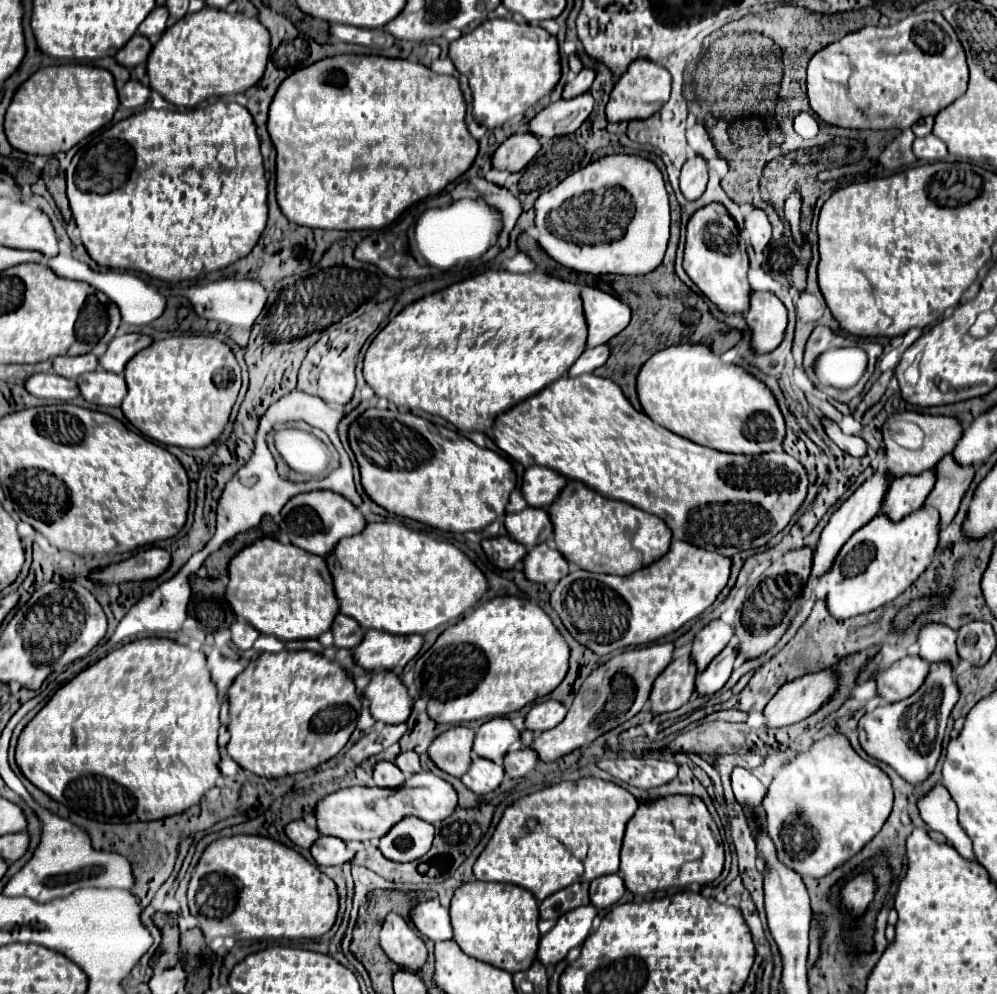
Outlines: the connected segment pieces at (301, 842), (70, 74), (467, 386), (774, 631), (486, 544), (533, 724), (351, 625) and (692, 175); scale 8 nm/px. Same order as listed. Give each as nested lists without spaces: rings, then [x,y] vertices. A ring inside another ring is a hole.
[[[303,819],[299,821],[291,821],[287,827],[285,827],[285,835],[299,847],[311,847],[313,841],[319,837],[319,831],[315,827],[309,827]]]
[[[53,65],[33,73],[15,91],[5,113],[5,135],[13,149],[31,155],[69,151],[87,135],[105,127],[119,105],[113,75],[91,65]]]
[[[487,269],[485,272],[469,277],[465,281],[459,281],[449,285],[447,289],[441,289],[437,293],[425,295],[423,299],[417,299],[415,303],[407,305],[397,317],[393,317],[371,341],[365,359],[363,359],[363,377],[367,385],[375,391],[377,397],[385,397],[389,403],[397,407],[407,407],[407,409],[421,409],[431,415],[439,415],[445,421],[453,423],[461,431],[481,431],[487,433],[493,427],[493,421],[499,413],[515,407],[517,403],[525,401],[527,397],[533,397],[559,377],[563,377],[569,367],[579,359],[579,355],[585,351],[585,341],[587,341],[587,325],[583,317],[583,305],[581,305],[581,295],[579,287],[575,287],[569,281],[561,281],[557,277],[551,277],[541,271],[531,271],[531,273],[509,273],[507,270]]]
[[[809,547],[787,551],[769,569],[765,569],[763,575],[759,575],[757,581],[747,589],[745,603],[735,621],[735,637],[733,637],[733,643],[737,645],[741,657],[745,659],[759,657],[781,639],[791,619],[797,615],[797,607],[799,607],[797,599],[809,579],[811,559],[813,559],[813,551]]]
[[[511,537],[483,539],[481,547],[497,569],[513,569],[527,553],[527,549],[517,541],[511,541]]]
[[[555,699],[539,701],[533,705],[533,709],[527,713],[525,727],[533,733],[543,733],[559,725],[567,715],[567,707]]]
[[[341,613],[335,617],[331,625],[331,633],[333,633],[333,645],[345,649],[353,649],[363,639],[363,629],[357,625],[357,621]]]
[[[691,157],[685,161],[679,175],[679,189],[687,201],[695,201],[703,195],[707,185],[707,163],[701,157]]]

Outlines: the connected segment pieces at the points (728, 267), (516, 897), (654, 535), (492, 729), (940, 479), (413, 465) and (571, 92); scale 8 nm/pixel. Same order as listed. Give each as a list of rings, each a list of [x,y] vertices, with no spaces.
[[[709,203],[707,207],[695,211],[689,219],[683,269],[699,287],[699,291],[723,313],[745,313],[749,309],[751,287],[747,281],[747,251],[743,253],[743,239],[739,237],[739,229],[721,203]]]
[[[469,881],[455,889],[451,899],[451,925],[455,943],[471,957],[491,963],[509,973],[525,971],[535,961],[539,945],[539,909],[535,897],[517,885]]]
[[[569,481],[549,507],[555,545],[569,563],[585,571],[629,575],[661,559],[671,543],[671,531],[659,517],[625,501],[613,501],[589,489],[581,481]]]
[[[495,717],[477,729],[473,751],[479,757],[491,759],[503,765],[503,757],[507,749],[515,741],[519,741],[519,737],[521,737],[521,731],[507,717]]]
[[[951,455],[943,457],[937,467],[937,481],[931,489],[929,497],[925,499],[925,507],[937,507],[941,525],[949,525],[959,509],[959,503],[975,475],[973,467],[961,467],[955,463]]]
[[[367,409],[349,425],[349,445],[359,463],[361,485],[377,505],[441,531],[465,533],[485,529],[497,517],[505,515],[505,505],[515,489],[515,471],[505,457],[477,447],[459,431],[435,425],[413,413]]]
[[[581,69],[581,73],[573,81],[569,81],[565,85],[561,97],[563,99],[573,99],[573,97],[577,97],[581,93],[587,93],[589,87],[591,87],[591,83],[593,83],[593,77],[595,77],[595,73],[591,69]]]

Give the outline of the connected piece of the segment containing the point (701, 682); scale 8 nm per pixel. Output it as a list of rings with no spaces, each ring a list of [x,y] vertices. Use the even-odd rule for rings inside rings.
[[[727,645],[715,659],[709,663],[709,667],[697,675],[697,695],[711,695],[721,691],[721,687],[727,683],[733,671],[733,663],[737,659],[737,649],[733,645]]]

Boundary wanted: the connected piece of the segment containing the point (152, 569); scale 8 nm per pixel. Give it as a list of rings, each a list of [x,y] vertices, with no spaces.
[[[151,547],[135,553],[131,559],[103,567],[91,577],[99,583],[125,583],[125,581],[145,581],[161,575],[171,565],[171,553],[161,547]]]

